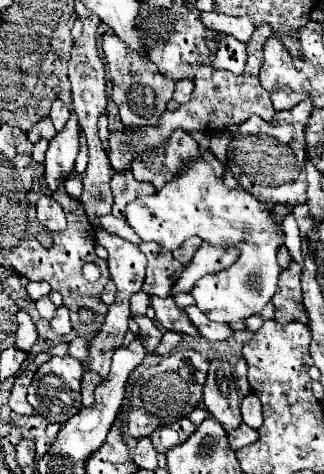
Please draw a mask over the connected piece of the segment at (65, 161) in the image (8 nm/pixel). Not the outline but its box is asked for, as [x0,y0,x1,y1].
[45,114,79,190]

